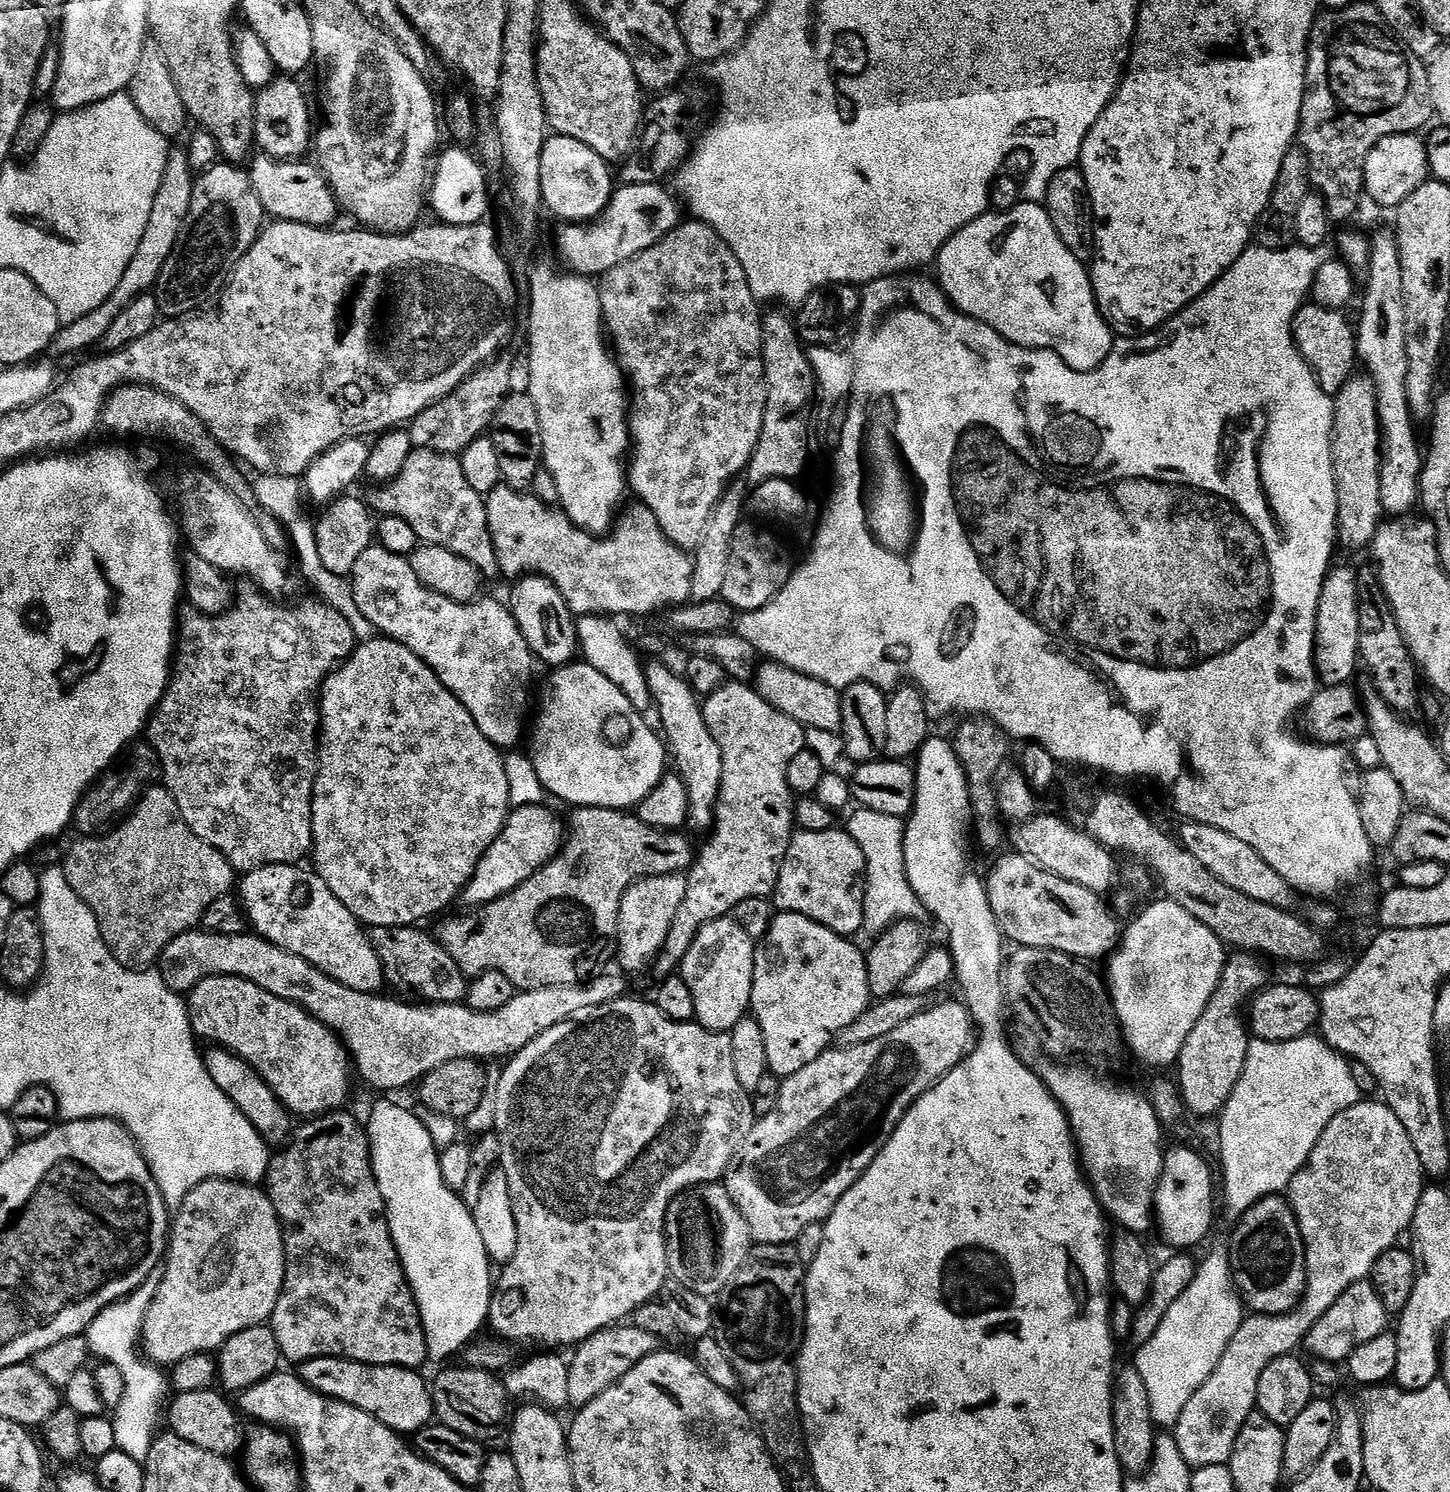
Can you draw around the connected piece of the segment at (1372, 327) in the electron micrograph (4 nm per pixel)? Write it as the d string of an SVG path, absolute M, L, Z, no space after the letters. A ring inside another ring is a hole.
M1380 226L1369 235L1369 256L1366 265L1368 281L1362 284L1364 301L1360 304L1360 321L1355 321L1356 354L1359 363L1364 364L1367 379L1370 381L1376 400L1376 418L1380 432L1380 493L1382 506L1388 514L1408 514L1417 507L1420 498L1420 473L1422 471L1422 448L1416 445L1416 432L1412 429L1414 418L1408 410L1406 398L1406 334L1404 330L1404 299L1402 298L1402 274L1400 252L1397 250L1395 229L1391 226Z

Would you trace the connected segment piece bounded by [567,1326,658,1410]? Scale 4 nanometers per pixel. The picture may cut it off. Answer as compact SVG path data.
M613 1326L604 1328L598 1334L586 1338L581 1344L575 1345L570 1359L567 1361L569 1368L569 1400L573 1409L585 1408L602 1390L610 1390L642 1358L654 1354L658 1350L658 1342L654 1334L646 1334L646 1330L638 1330L631 1326Z

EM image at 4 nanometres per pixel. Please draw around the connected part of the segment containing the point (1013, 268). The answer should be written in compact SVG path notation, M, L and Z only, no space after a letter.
M1019 203L1005 212L989 210L951 236L934 261L938 283L952 307L990 326L1012 344L1045 348L1058 354L1066 366L1079 372L1092 372L1112 353L1114 329L1096 304L1089 269L1085 261L1074 258L1074 254L1066 250L1066 242L1058 238L1058 230L1054 230L1047 208Z

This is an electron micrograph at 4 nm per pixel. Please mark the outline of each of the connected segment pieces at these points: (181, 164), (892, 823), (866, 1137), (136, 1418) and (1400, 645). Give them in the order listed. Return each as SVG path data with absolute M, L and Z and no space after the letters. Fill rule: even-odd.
M173 147L166 158L166 174L162 174L162 186L158 186L158 194L154 196L154 210L150 210L150 222L146 222L146 234L142 234L142 242L138 242L138 251L134 258L130 258L130 266L126 266L126 274L122 274L122 282L98 306L98 310L90 310L86 318L78 318L78 322L70 322L63 325L56 340L53 342L51 351L60 356L72 356L75 352L84 352L87 348L99 345L106 338L106 330L114 326L114 318L122 314L130 302L134 302L140 296L147 296L153 291L162 274L162 266L166 266L166 258L174 250L178 238L184 229L186 214L190 214L190 198L194 198L194 186L196 185L197 173L190 166L190 158L183 147Z
M857 807L856 813L849 818L846 830L862 846L866 854L868 885L864 891L864 926L865 933L879 934L900 920L919 921L925 915L918 894L908 881L906 862L904 861L904 826L905 821L898 816L878 814L878 810Z
M959 999L956 1000L944 1000L941 1004L934 1005L933 1008L932 1005L925 1007L924 1011L914 1014L914 1018L910 1018L908 1022L902 1022L902 1026L898 1026L898 1030L890 1030L890 1034L886 1034L882 1038L874 1038L874 1042L862 1042L862 1046L850 1046L849 1048L833 1046L818 1058L814 1058L814 1062L810 1062L810 1066L798 1070L798 1074L787 1077L781 1083L784 1085L781 1086L780 1093L776 1096L776 1105L765 1116L763 1113L757 1119L750 1134L746 1134L746 1142L742 1142L742 1146L738 1146L727 1172L722 1177L724 1189L730 1194L734 1206L738 1206L742 1218L746 1218L746 1226L750 1226L750 1234L756 1244L791 1244L800 1237L802 1230L806 1230L806 1226L814 1226L827 1220L834 1210L834 1206L838 1206L842 1194L846 1194L846 1190L850 1190L850 1186L854 1186L854 1182L858 1182L858 1178L862 1178L862 1174L874 1162L874 1158L878 1158L882 1146L886 1146L886 1142L894 1134L898 1122L902 1122L902 1118L910 1110L912 1103L918 1098L922 1098L922 1094L929 1092L947 1072L954 1070L954 1066L963 1062L974 1044L974 1025L972 1013Z
M150 1278L123 1300L102 1310L98 1318L94 1318L86 1333L89 1353L97 1361L118 1366L118 1370L122 1370L122 1378L126 1378L126 1394L122 1394L122 1402L114 1409L114 1415L111 1417L114 1426L114 1442L119 1452L130 1454L130 1458L134 1458L134 1462L139 1464L145 1464L148 1460L150 1446L158 1432L156 1419L159 1416L161 1419L162 1405L165 1403L165 1373L151 1362L140 1364L142 1356L138 1351L141 1347L140 1331L144 1325L146 1310L156 1293L156 1285L157 1281Z
M1387 607L1360 609L1360 637L1358 646L1360 647L1359 663L1366 671L1372 675L1372 680L1376 683L1375 695L1390 705L1395 712L1409 714L1420 704L1421 679L1418 677L1418 669L1412 661L1412 656L1408 653L1408 648L1404 645L1404 639L1393 623Z

